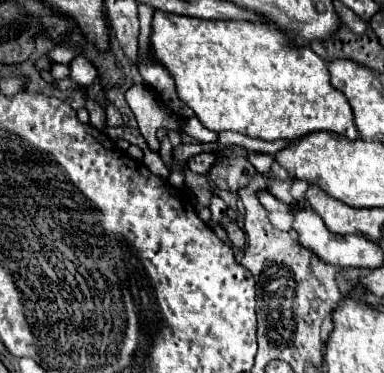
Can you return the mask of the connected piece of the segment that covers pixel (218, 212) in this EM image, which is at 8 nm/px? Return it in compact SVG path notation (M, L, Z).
M213 197L211 199L211 205L209 205L209 209L211 209L211 223L207 223L211 229L215 229L215 227L219 227L219 223L221 223L221 219L225 217L225 203L219 199L219 197Z

